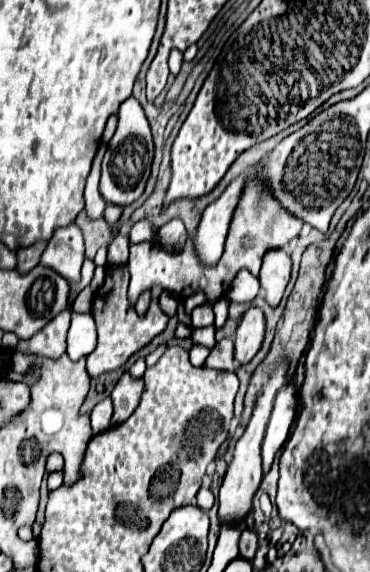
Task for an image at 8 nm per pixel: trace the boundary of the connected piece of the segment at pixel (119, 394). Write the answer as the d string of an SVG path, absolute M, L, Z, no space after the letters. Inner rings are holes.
M128 371L118 379L114 391L112 391L112 403L114 406L114 415L112 415L112 425L122 423L134 407L140 403L140 395L144 391L144 381L134 379Z

